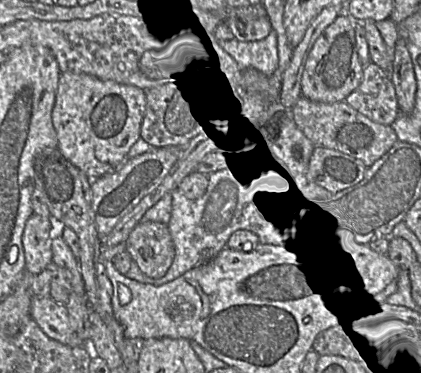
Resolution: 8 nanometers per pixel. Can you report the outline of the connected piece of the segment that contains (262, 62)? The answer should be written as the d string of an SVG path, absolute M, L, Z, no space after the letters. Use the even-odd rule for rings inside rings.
M275 30L260 40L242 43L212 40L204 45L227 70L258 70L270 77L278 66Z

